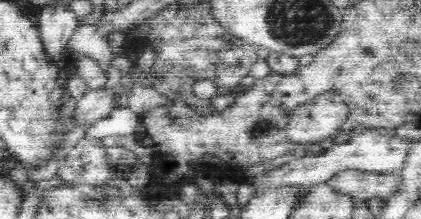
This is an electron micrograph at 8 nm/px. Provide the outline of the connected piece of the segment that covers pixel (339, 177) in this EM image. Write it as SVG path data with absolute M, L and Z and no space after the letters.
M350 168L334 172L325 184L339 194L368 200L376 196L389 196L399 179L397 173L379 174Z

